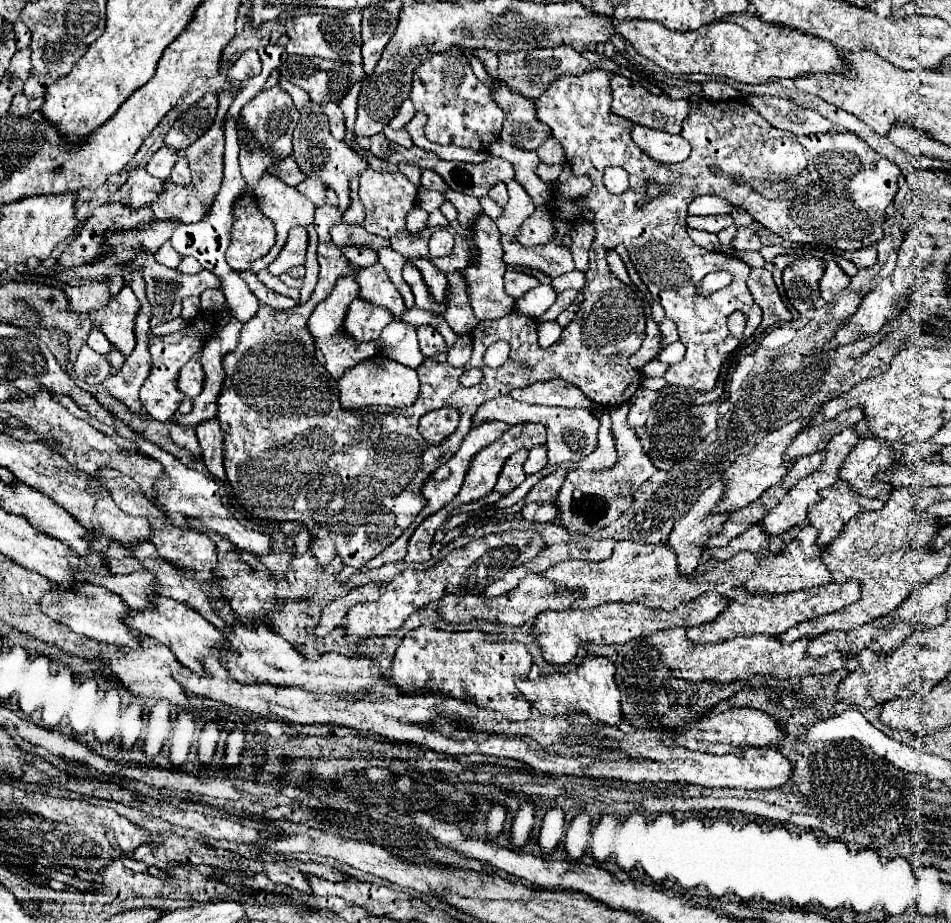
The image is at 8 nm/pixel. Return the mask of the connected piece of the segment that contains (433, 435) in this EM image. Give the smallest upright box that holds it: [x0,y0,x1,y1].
[418,408,458,446]

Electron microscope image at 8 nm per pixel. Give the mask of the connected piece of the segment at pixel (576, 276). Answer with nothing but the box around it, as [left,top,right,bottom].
[552,270,584,302]

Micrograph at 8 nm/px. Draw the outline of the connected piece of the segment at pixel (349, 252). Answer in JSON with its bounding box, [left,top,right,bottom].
[342,248,376,266]

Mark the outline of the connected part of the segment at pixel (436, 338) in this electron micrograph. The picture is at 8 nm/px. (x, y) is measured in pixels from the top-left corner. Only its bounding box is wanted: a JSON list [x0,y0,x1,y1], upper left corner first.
[416,324,446,356]

